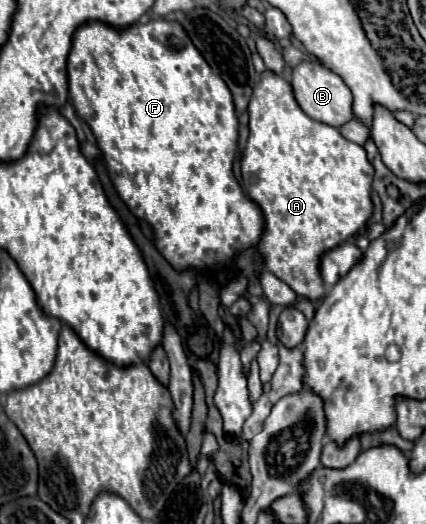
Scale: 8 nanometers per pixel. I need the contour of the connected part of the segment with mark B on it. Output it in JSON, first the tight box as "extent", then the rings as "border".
{"extent":[290,61,354,127],"border":[[[302,61],[296,69],[292,69],[290,83],[294,87],[294,95],[296,95],[298,105],[312,119],[316,119],[320,123],[326,123],[326,125],[332,125],[332,127],[342,127],[350,119],[354,119],[352,91],[348,89],[348,85],[344,83],[344,79],[340,75],[336,75],[334,71],[330,71],[322,63],[318,63],[318,61],[314,61],[314,63],[312,61]]]}

